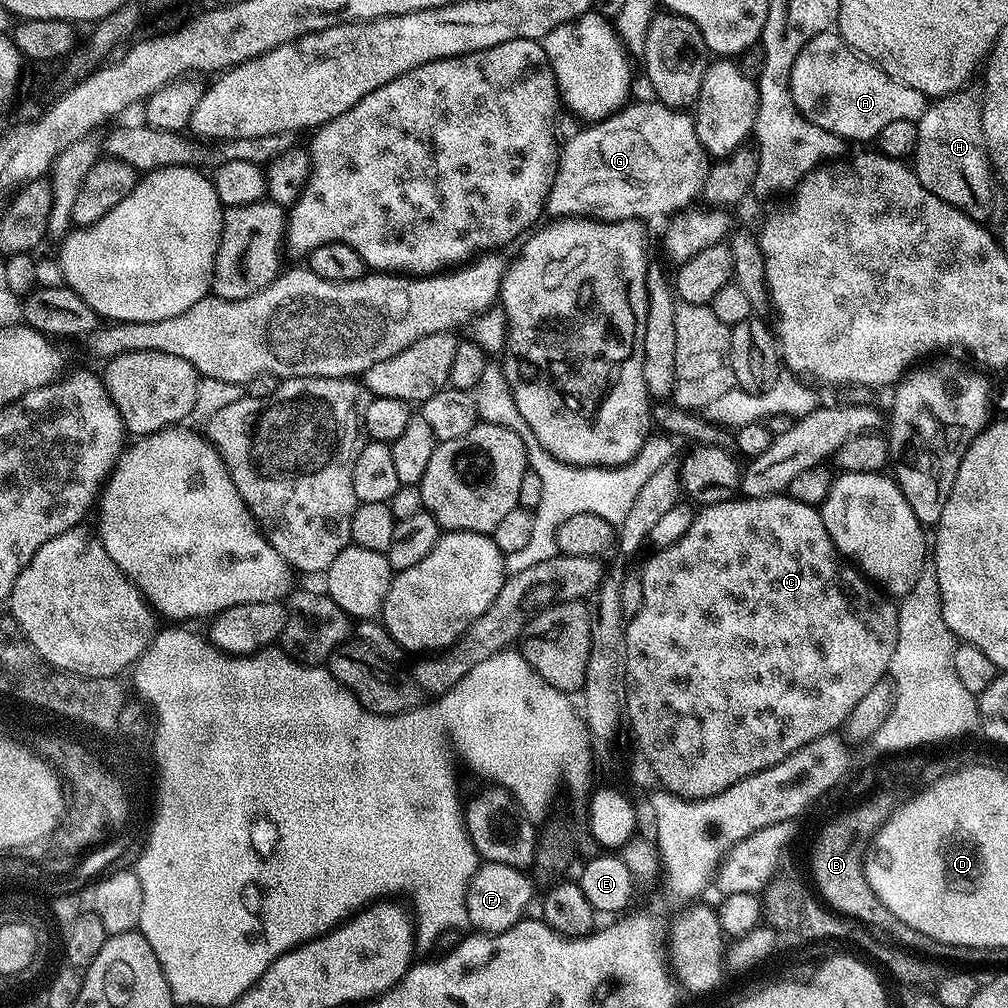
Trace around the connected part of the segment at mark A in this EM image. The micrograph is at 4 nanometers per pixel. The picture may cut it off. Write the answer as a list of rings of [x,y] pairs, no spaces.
[[[829,30],[810,38],[810,42],[802,46],[792,73],[788,75],[788,88],[800,113],[814,126],[822,126],[822,130],[830,130],[846,142],[872,142],[878,130],[890,122],[899,122],[901,118],[920,120],[926,107],[925,96],[887,76],[877,64],[863,59],[845,40],[836,30]]]

